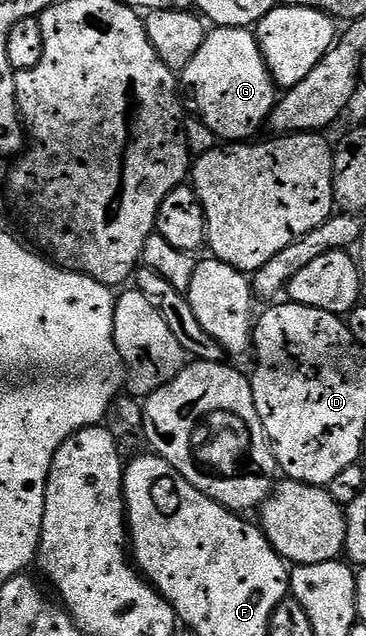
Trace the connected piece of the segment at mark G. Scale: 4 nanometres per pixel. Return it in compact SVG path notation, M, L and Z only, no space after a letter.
M249 27L210 28L195 59L180 70L179 88L184 108L207 123L225 143L245 143L256 138L279 100L279 86L269 71L256 32Z

